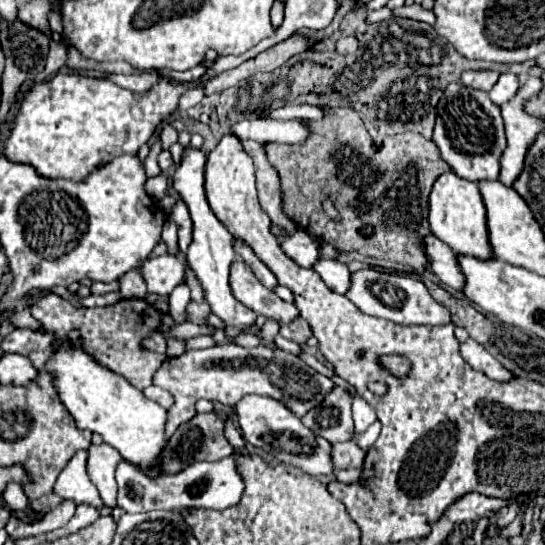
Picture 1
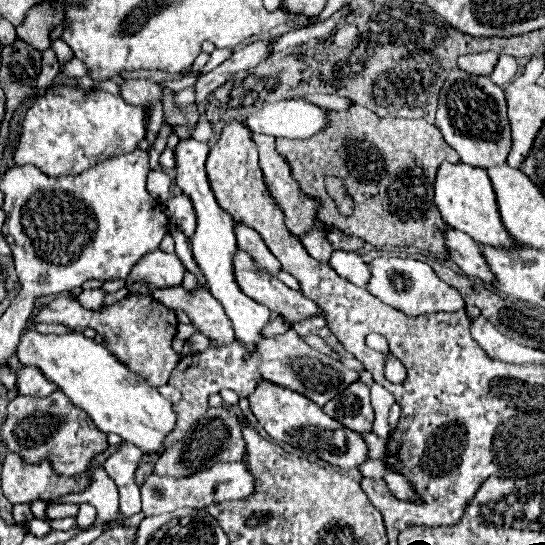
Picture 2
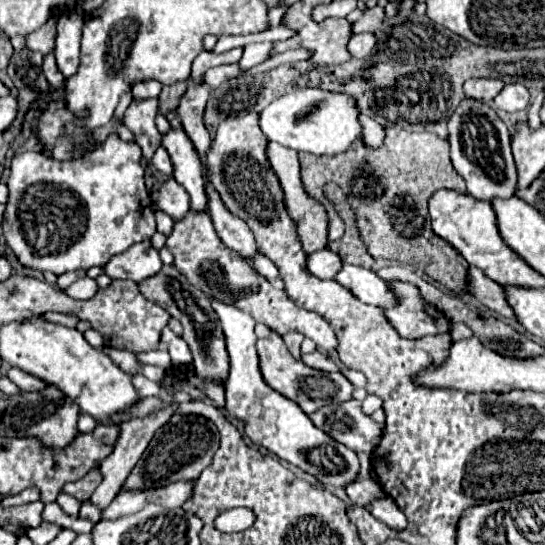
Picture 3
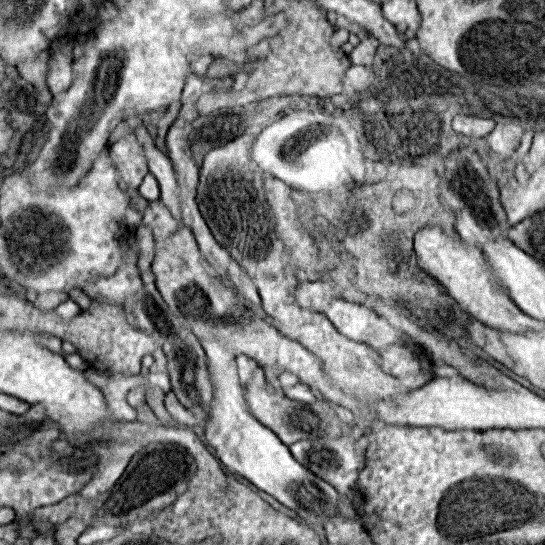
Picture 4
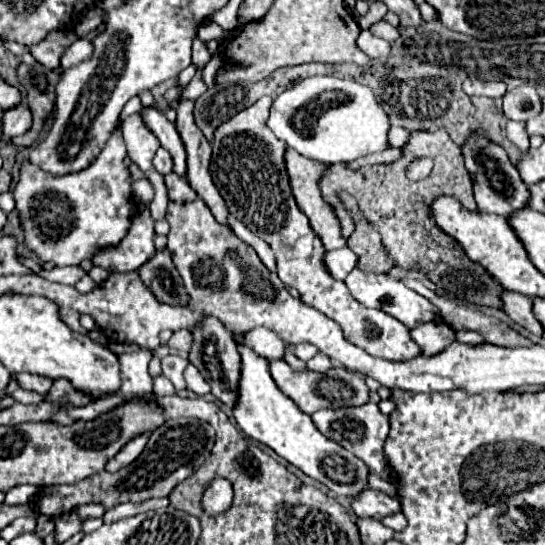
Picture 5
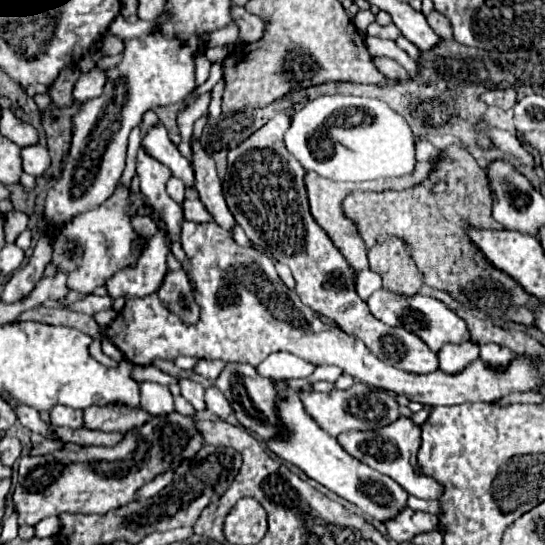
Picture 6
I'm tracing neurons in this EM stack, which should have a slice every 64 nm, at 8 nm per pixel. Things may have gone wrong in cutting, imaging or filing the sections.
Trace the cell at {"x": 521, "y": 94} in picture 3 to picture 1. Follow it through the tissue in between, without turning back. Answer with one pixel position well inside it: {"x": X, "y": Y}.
{"x": 507, "y": 88}

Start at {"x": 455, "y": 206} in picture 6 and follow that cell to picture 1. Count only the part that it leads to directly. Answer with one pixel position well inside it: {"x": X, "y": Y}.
{"x": 388, "y": 188}

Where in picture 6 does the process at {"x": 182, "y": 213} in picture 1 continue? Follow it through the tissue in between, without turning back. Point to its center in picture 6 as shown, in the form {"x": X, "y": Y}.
{"x": 195, "y": 210}

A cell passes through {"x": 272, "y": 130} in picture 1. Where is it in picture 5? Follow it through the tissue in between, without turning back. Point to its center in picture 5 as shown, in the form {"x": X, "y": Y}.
{"x": 330, "y": 119}

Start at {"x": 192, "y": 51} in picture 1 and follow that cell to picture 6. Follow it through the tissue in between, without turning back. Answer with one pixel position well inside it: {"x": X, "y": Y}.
{"x": 157, "y": 69}

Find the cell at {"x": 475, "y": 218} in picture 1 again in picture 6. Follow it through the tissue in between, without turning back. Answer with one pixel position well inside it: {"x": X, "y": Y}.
{"x": 522, "y": 256}

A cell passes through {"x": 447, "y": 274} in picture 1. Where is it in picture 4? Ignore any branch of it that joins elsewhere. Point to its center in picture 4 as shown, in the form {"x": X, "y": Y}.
{"x": 488, "y": 339}

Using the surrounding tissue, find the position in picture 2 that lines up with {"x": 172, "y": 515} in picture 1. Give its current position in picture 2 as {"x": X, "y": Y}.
{"x": 196, "y": 513}

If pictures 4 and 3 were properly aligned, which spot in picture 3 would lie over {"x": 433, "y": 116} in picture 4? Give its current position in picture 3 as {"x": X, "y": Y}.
{"x": 443, "y": 80}

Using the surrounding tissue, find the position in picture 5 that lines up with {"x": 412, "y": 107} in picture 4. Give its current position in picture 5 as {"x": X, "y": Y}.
{"x": 422, "y": 72}

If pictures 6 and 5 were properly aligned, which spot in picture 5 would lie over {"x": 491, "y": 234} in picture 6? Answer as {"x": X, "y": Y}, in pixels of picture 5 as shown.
{"x": 474, "y": 223}

